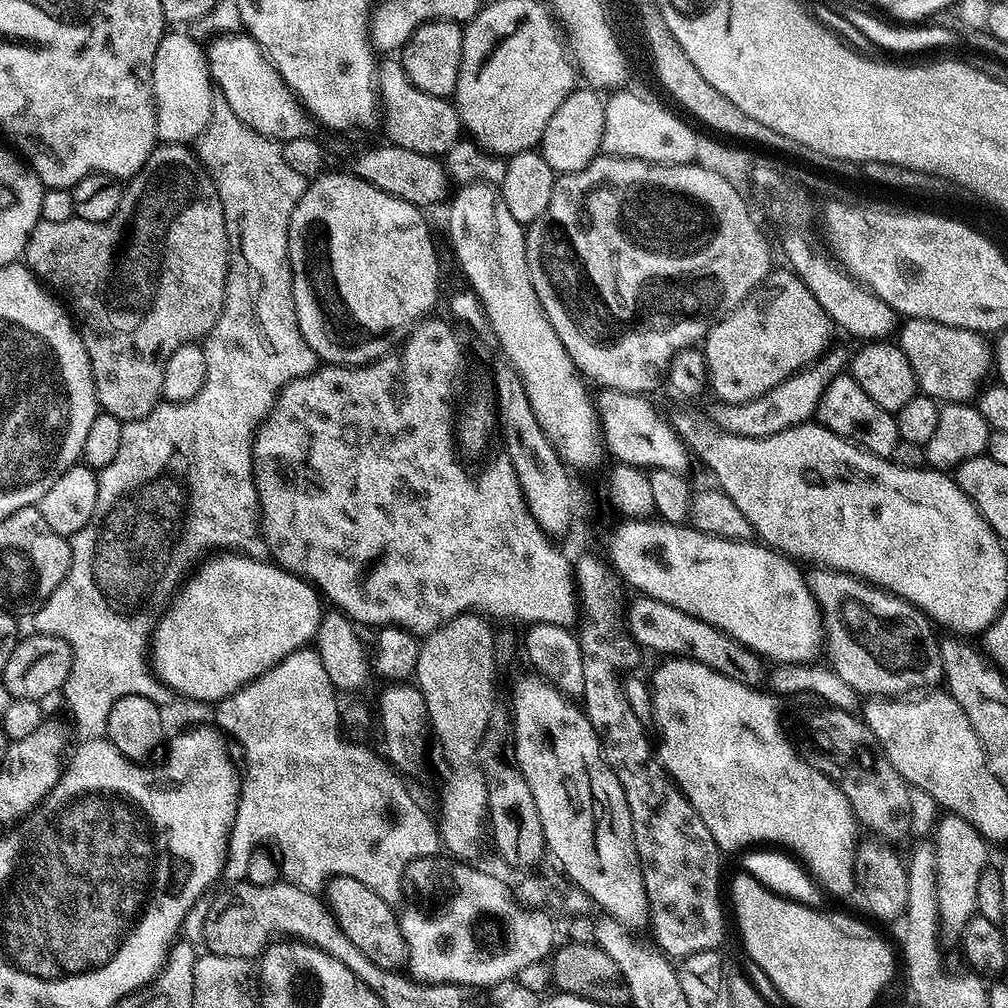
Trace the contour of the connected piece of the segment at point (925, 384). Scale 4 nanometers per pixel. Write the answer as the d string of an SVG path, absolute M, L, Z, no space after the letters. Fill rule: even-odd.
M908 318L899 325L899 336L898 346L904 351L910 366L914 370L917 389L923 395L931 396L937 402L962 404L971 401L981 391L982 385L985 383L983 380L987 378L988 372L990 376L990 373L993 371L994 348L989 341L988 344L984 341L987 340L985 333L946 326L933 320L913 320Z

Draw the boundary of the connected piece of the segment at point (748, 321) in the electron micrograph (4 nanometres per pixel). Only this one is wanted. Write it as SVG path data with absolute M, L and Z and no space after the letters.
M773 270L733 312L716 321L704 337L702 351L707 364L707 383L711 391L716 391L717 401L726 404L750 402L766 394L766 390L778 386L778 382L816 363L829 347L828 339L831 338L832 332L834 333L834 325L828 319L826 310L818 306L818 298L810 294L808 287L797 278L795 272Z

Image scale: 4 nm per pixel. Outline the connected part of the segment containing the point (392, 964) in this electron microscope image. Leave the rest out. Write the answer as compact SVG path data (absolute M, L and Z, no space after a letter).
M333 876L327 881L327 888L326 903L338 926L342 926L342 934L346 934L346 938L350 938L350 942L354 942L354 946L358 946L358 950L362 950L362 954L370 958L370 962L383 968L399 969L405 963L406 949L400 921L393 905L378 898L378 894L374 894L374 890L366 886L366 882L358 882L358 878Z

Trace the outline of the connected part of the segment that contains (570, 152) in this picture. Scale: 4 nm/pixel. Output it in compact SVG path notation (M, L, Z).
M588 86L577 87L568 95L566 102L554 110L554 118L550 118L538 145L540 155L546 158L553 172L577 172L601 155L604 100L600 94Z

